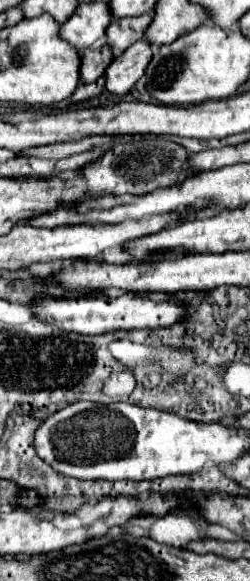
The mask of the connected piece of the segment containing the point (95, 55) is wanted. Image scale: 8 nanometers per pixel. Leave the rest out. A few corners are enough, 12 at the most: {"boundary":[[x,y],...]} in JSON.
{"boundary":[[109,45],[81,53],[81,83],[97,81],[115,59]]}

